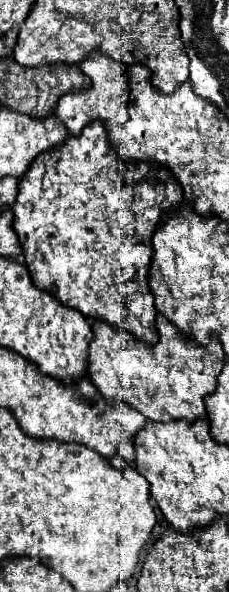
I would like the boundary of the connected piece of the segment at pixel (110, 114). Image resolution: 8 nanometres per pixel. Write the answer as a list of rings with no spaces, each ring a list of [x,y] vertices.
[[[93,52],[85,62],[81,62],[81,70],[85,76],[91,78],[89,90],[73,90],[59,98],[55,106],[55,118],[65,124],[69,136],[79,136],[83,126],[87,126],[93,120],[101,120],[111,136],[115,136],[117,130],[123,128],[127,122],[127,106],[129,106],[129,86],[127,86],[127,68],[113,60],[107,54]]]

